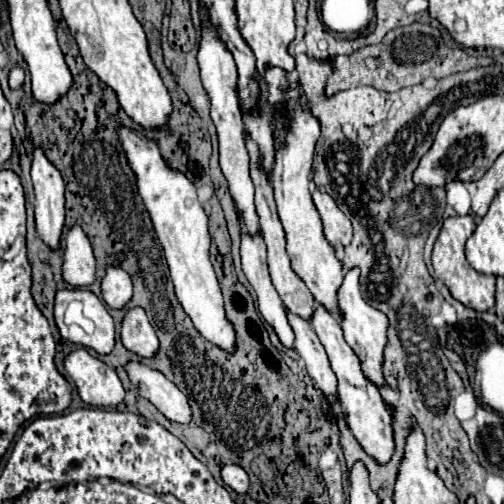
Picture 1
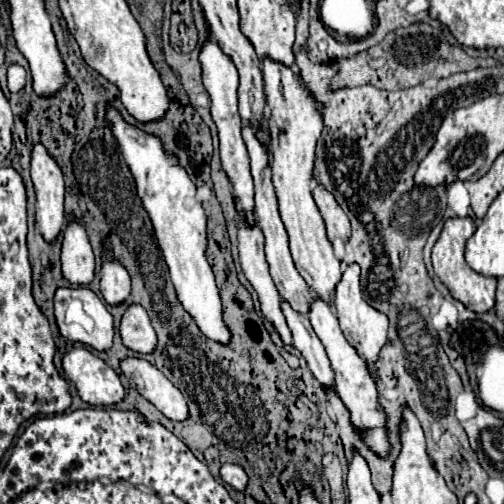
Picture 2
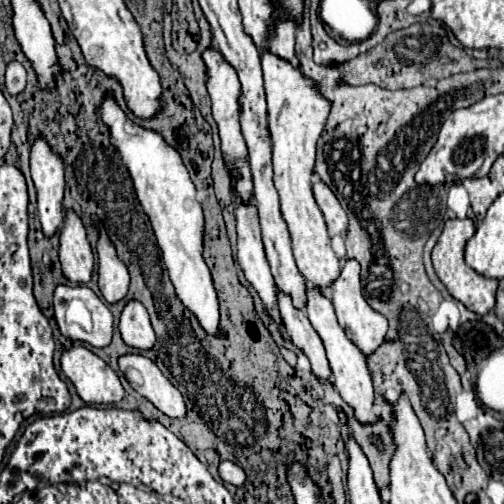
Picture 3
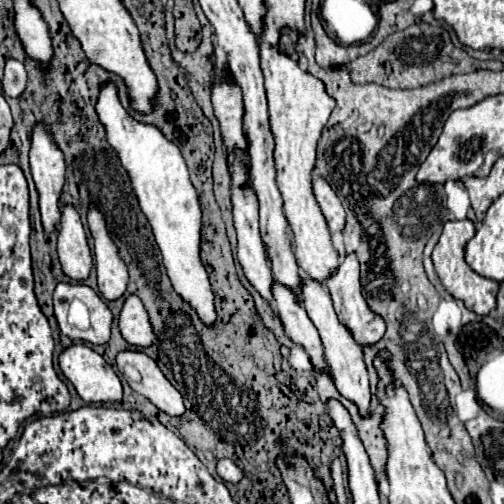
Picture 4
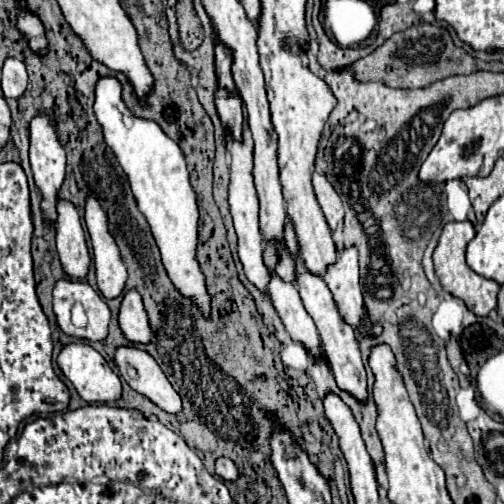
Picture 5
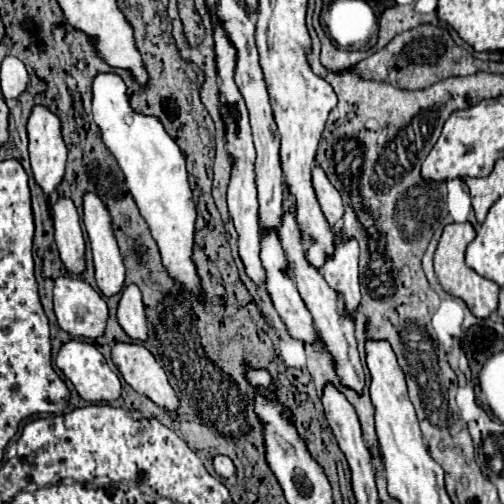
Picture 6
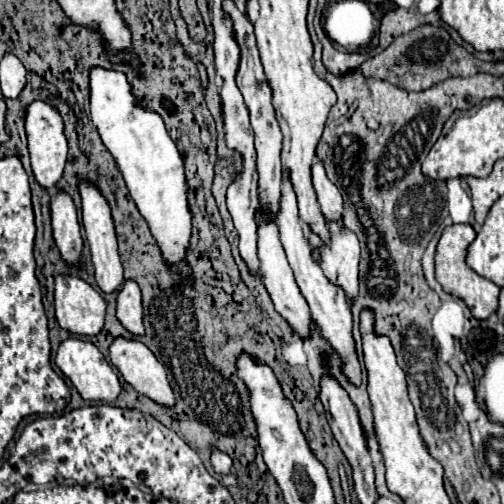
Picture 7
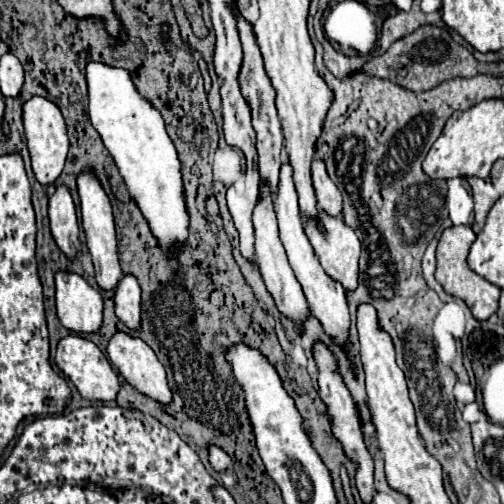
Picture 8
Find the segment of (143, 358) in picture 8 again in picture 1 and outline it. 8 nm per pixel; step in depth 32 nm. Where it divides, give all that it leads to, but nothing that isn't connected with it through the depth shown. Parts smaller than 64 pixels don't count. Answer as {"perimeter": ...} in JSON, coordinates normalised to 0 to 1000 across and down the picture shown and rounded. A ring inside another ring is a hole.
{"perimeter":[[[254,718],[250,734],[262,766],[278,778],[278,786],[298,794],[337,837],[381,837],[381,810],[369,782],[357,778],[349,762],[341,762],[321,738],[298,734],[278,718]]]}

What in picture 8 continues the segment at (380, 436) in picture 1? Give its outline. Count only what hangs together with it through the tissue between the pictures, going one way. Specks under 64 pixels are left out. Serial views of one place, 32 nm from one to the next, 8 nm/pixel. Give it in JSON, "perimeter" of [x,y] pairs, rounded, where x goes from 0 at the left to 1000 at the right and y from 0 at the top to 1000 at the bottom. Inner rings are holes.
{"perimeter":[[[560,325],[556,337],[556,381],[544,397],[548,409],[548,429],[552,429],[552,448],[556,448],[556,476],[567,492],[571,504],[571,520],[587,544],[587,556],[599,567],[599,579],[611,595],[615,619],[619,627],[627,627],[643,651],[643,659],[659,671],[659,679],[667,687],[687,687],[690,679],[690,655],[694,655],[694,619],[690,619],[690,599],[687,599],[687,579],[683,571],[675,571],[675,563],[667,563],[639,532],[635,520],[627,516],[627,504],[603,464],[603,448],[599,448],[599,429],[591,417],[591,389],[579,365],[579,333],[571,333],[571,325]]]}

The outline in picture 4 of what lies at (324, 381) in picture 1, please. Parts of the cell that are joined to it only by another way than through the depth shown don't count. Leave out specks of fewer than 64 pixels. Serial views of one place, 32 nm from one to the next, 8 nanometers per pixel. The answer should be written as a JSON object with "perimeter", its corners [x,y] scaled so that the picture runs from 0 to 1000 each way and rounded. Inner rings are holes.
{"perimeter":[[[548,560],[540,567],[540,575],[544,575],[548,619],[563,643],[571,671],[607,694],[627,738],[655,742],[635,667],[631,667],[623,643],[611,635],[611,623],[603,619],[603,611],[595,603],[587,603],[587,587],[579,587],[579,579],[571,579],[571,571],[563,571]]]}

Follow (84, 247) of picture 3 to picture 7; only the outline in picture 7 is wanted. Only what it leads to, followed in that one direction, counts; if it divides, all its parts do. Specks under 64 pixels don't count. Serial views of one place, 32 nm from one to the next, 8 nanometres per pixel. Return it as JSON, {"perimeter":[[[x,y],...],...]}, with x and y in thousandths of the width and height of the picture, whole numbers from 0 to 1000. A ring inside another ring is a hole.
{"perimeter":[[[115,381],[99,401],[103,456],[111,488],[135,528],[159,528],[163,520],[163,460],[151,425],[151,409],[131,381]]]}

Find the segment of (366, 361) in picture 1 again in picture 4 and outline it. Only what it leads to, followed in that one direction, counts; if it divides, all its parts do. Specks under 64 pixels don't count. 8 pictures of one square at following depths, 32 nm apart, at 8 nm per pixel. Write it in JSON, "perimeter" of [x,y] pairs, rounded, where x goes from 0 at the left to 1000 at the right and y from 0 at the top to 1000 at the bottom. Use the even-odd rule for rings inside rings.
{"perimeter":[[[690,504],[679,512],[667,548],[659,548],[659,556],[651,556],[647,563],[655,571],[655,587],[663,599],[663,615],[671,623],[671,635],[694,655],[698,671],[714,683],[714,687],[742,687],[758,675],[762,659],[766,659],[766,639],[758,627],[742,623],[734,615],[734,607],[726,603],[722,587],[718,587],[718,567],[714,567],[714,524],[710,512],[702,504]]]}

